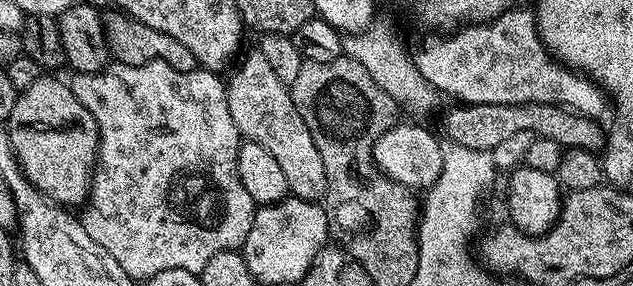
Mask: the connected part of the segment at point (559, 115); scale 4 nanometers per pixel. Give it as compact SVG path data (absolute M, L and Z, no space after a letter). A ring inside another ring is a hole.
M465 103L451 105L443 115L442 134L448 140L465 149L491 151L493 145L508 139L512 133L533 133L541 139L557 141L564 149L576 147L586 151L598 152L604 145L605 131L598 127L596 120L589 115L578 115L566 107L552 103L514 103L513 105L489 105L488 103Z

